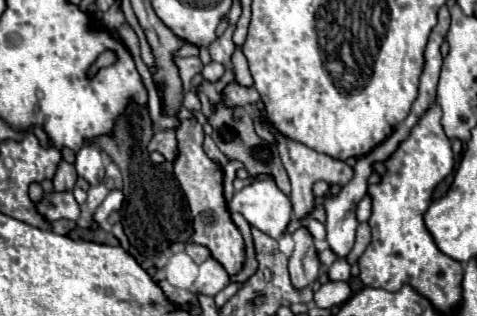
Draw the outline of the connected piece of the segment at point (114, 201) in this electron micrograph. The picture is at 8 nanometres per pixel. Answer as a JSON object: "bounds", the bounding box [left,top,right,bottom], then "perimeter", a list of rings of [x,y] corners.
{"bounds":[94,190,124,222],"perimeter":[[[112,190],[112,192],[106,196],[106,200],[100,204],[100,208],[96,210],[94,220],[96,220],[96,222],[106,220],[114,210],[120,210],[122,202],[124,202],[124,194],[122,194],[122,190]]]}

